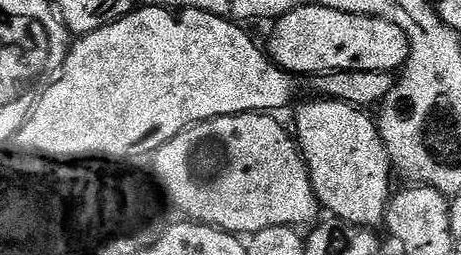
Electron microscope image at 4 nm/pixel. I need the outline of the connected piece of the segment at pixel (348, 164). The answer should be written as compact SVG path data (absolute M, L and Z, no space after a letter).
M314 100L305 102L296 111L294 132L301 142L315 198L326 212L328 209L333 216L340 217L340 222L364 227L382 226L387 216L387 203L393 196L393 166L379 137L378 124L372 114L371 117L367 114L370 112L348 105L346 101Z

